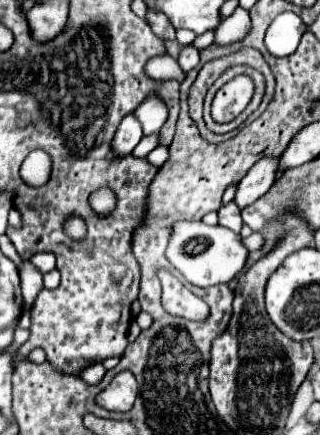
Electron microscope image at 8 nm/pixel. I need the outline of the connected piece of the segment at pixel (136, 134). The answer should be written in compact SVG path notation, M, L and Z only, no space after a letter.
M129 114L129 116L125 116L121 120L121 124L117 128L117 134L115 134L115 140L113 140L113 148L115 148L115 152L119 156L131 154L141 138L143 138L141 124L139 124L139 120L135 120L135 114Z

